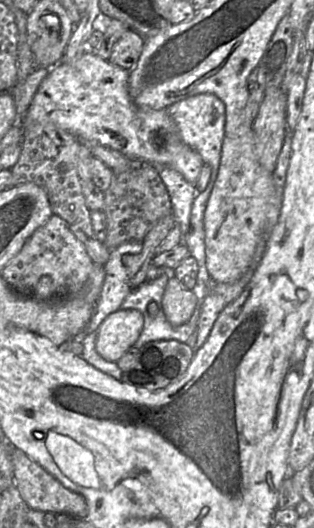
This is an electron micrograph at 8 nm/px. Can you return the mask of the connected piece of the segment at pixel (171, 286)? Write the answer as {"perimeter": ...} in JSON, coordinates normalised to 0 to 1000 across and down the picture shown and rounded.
{"perimeter":[[[541,515],[516,563],[516,581],[529,604],[551,617],[592,612],[611,598],[634,566],[615,549],[599,549]]]}

